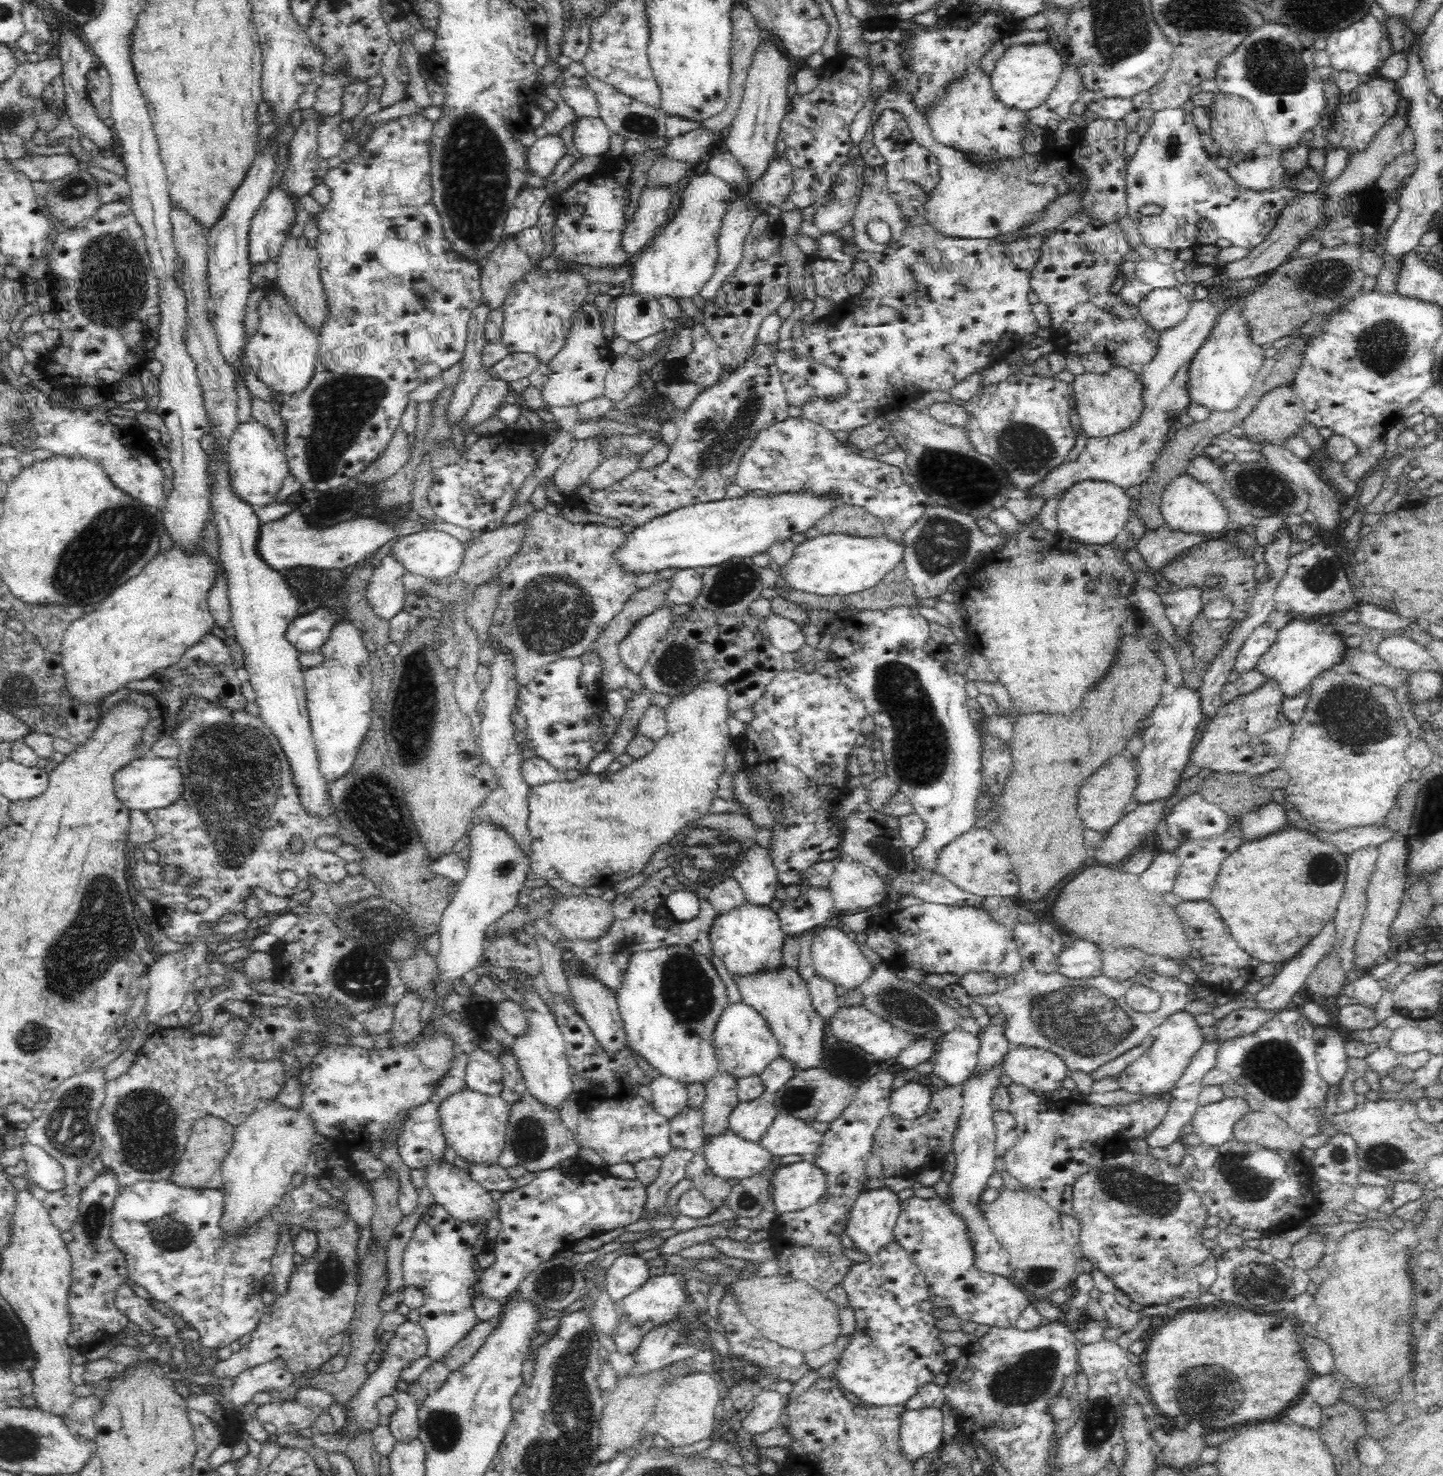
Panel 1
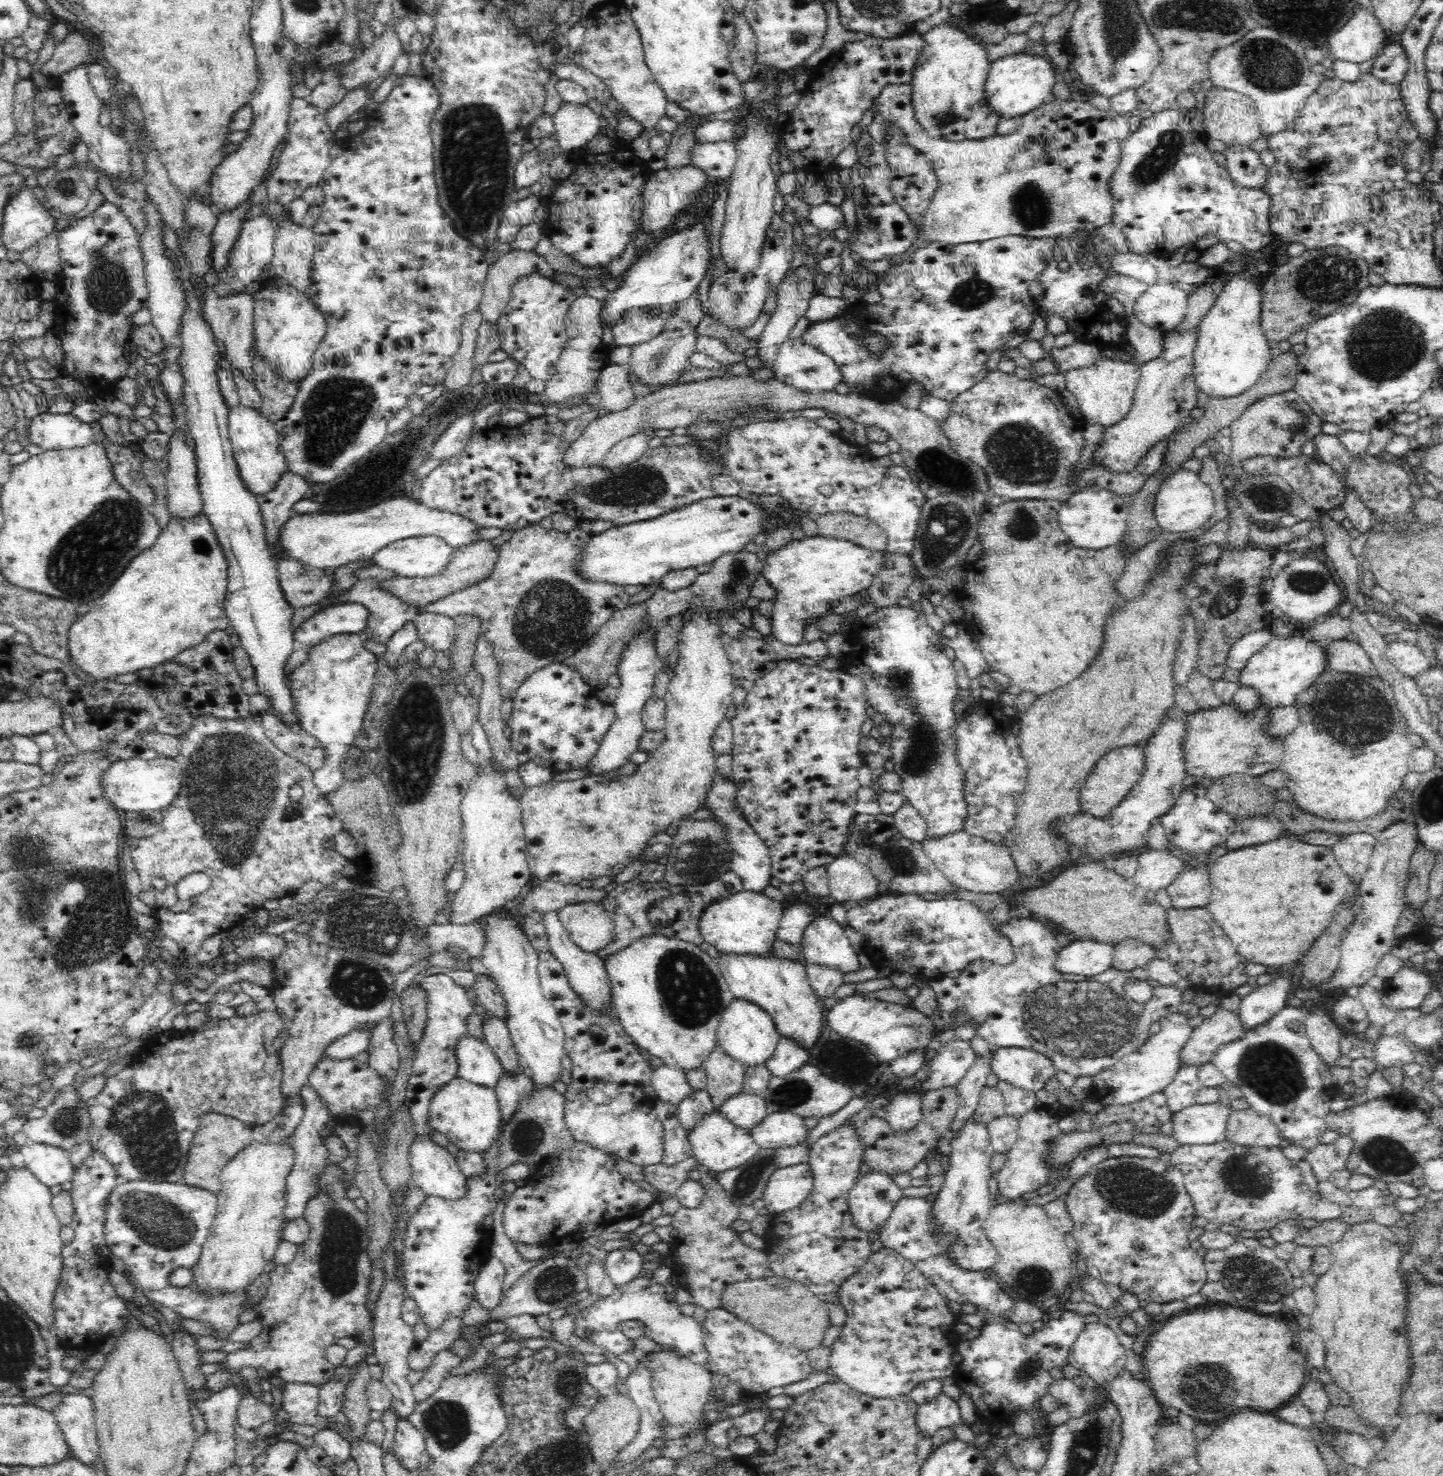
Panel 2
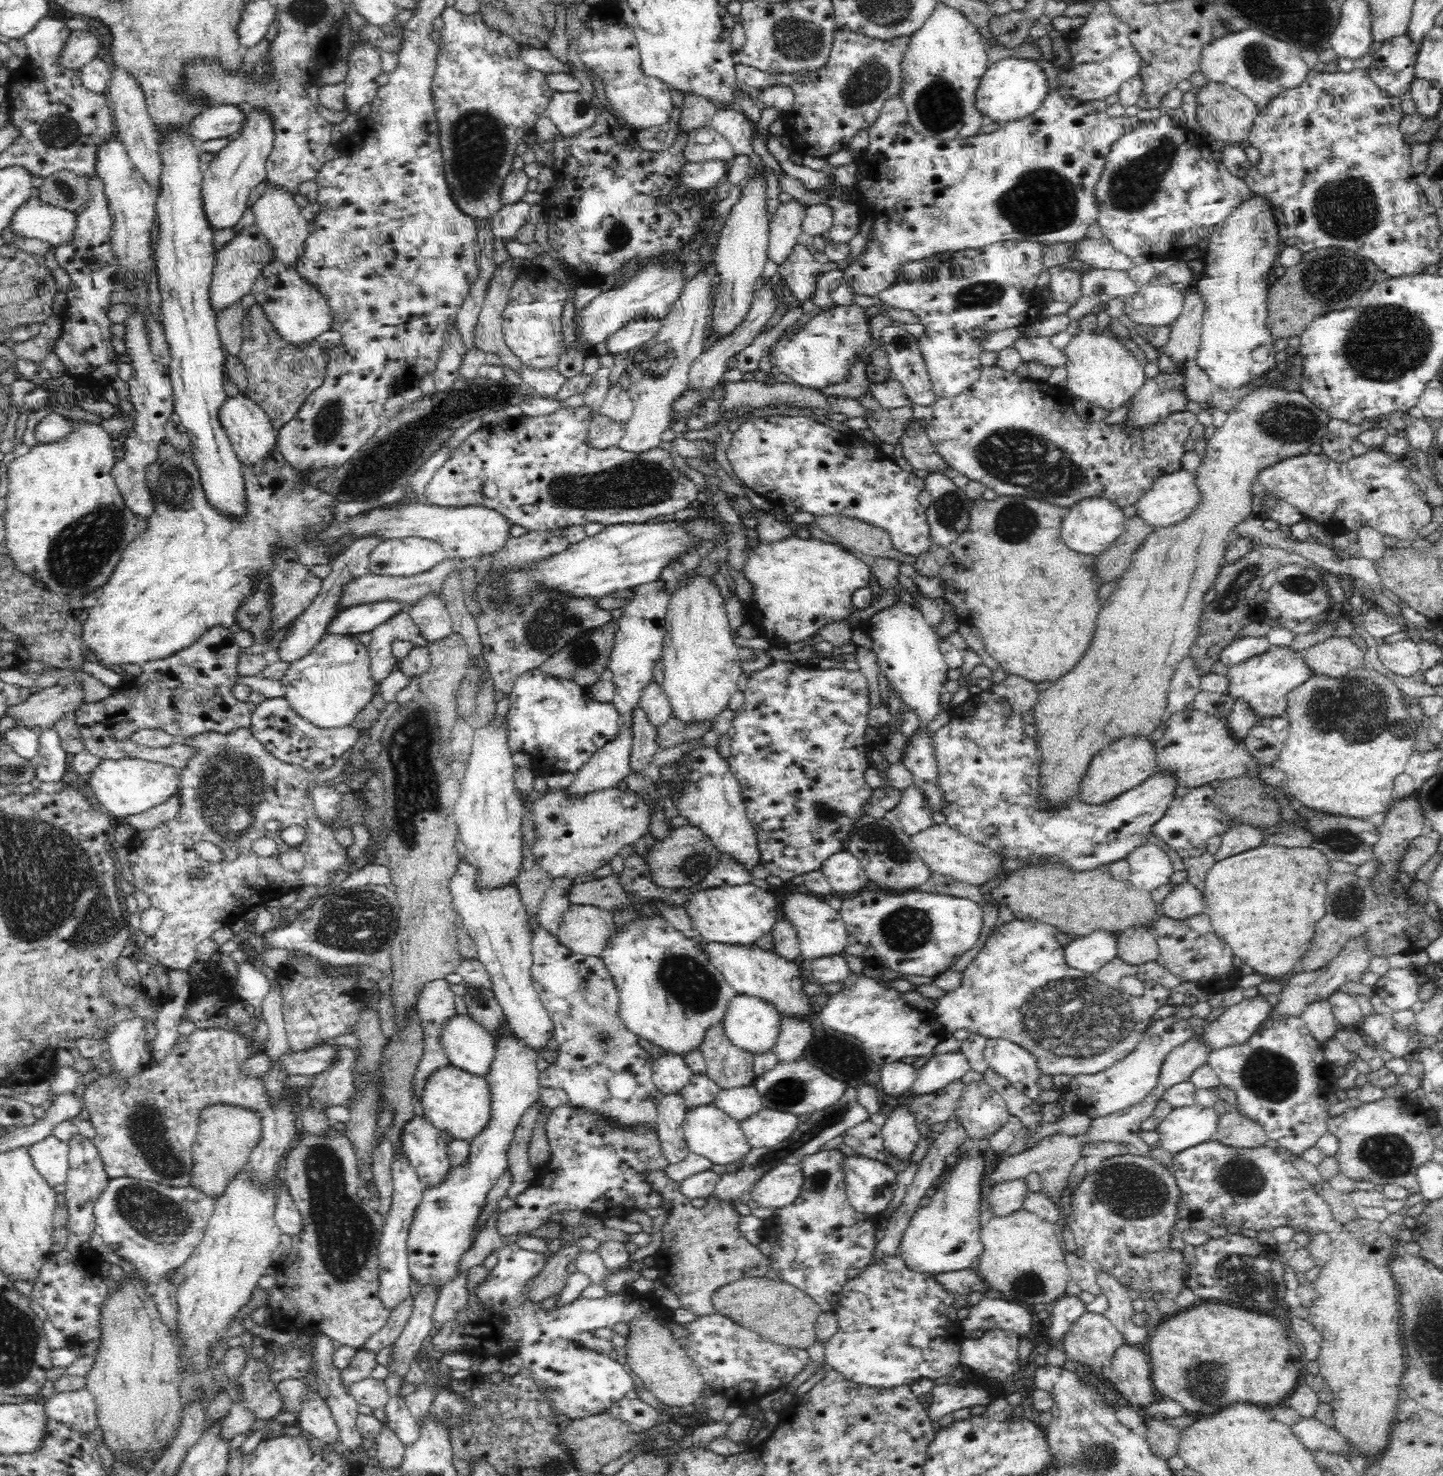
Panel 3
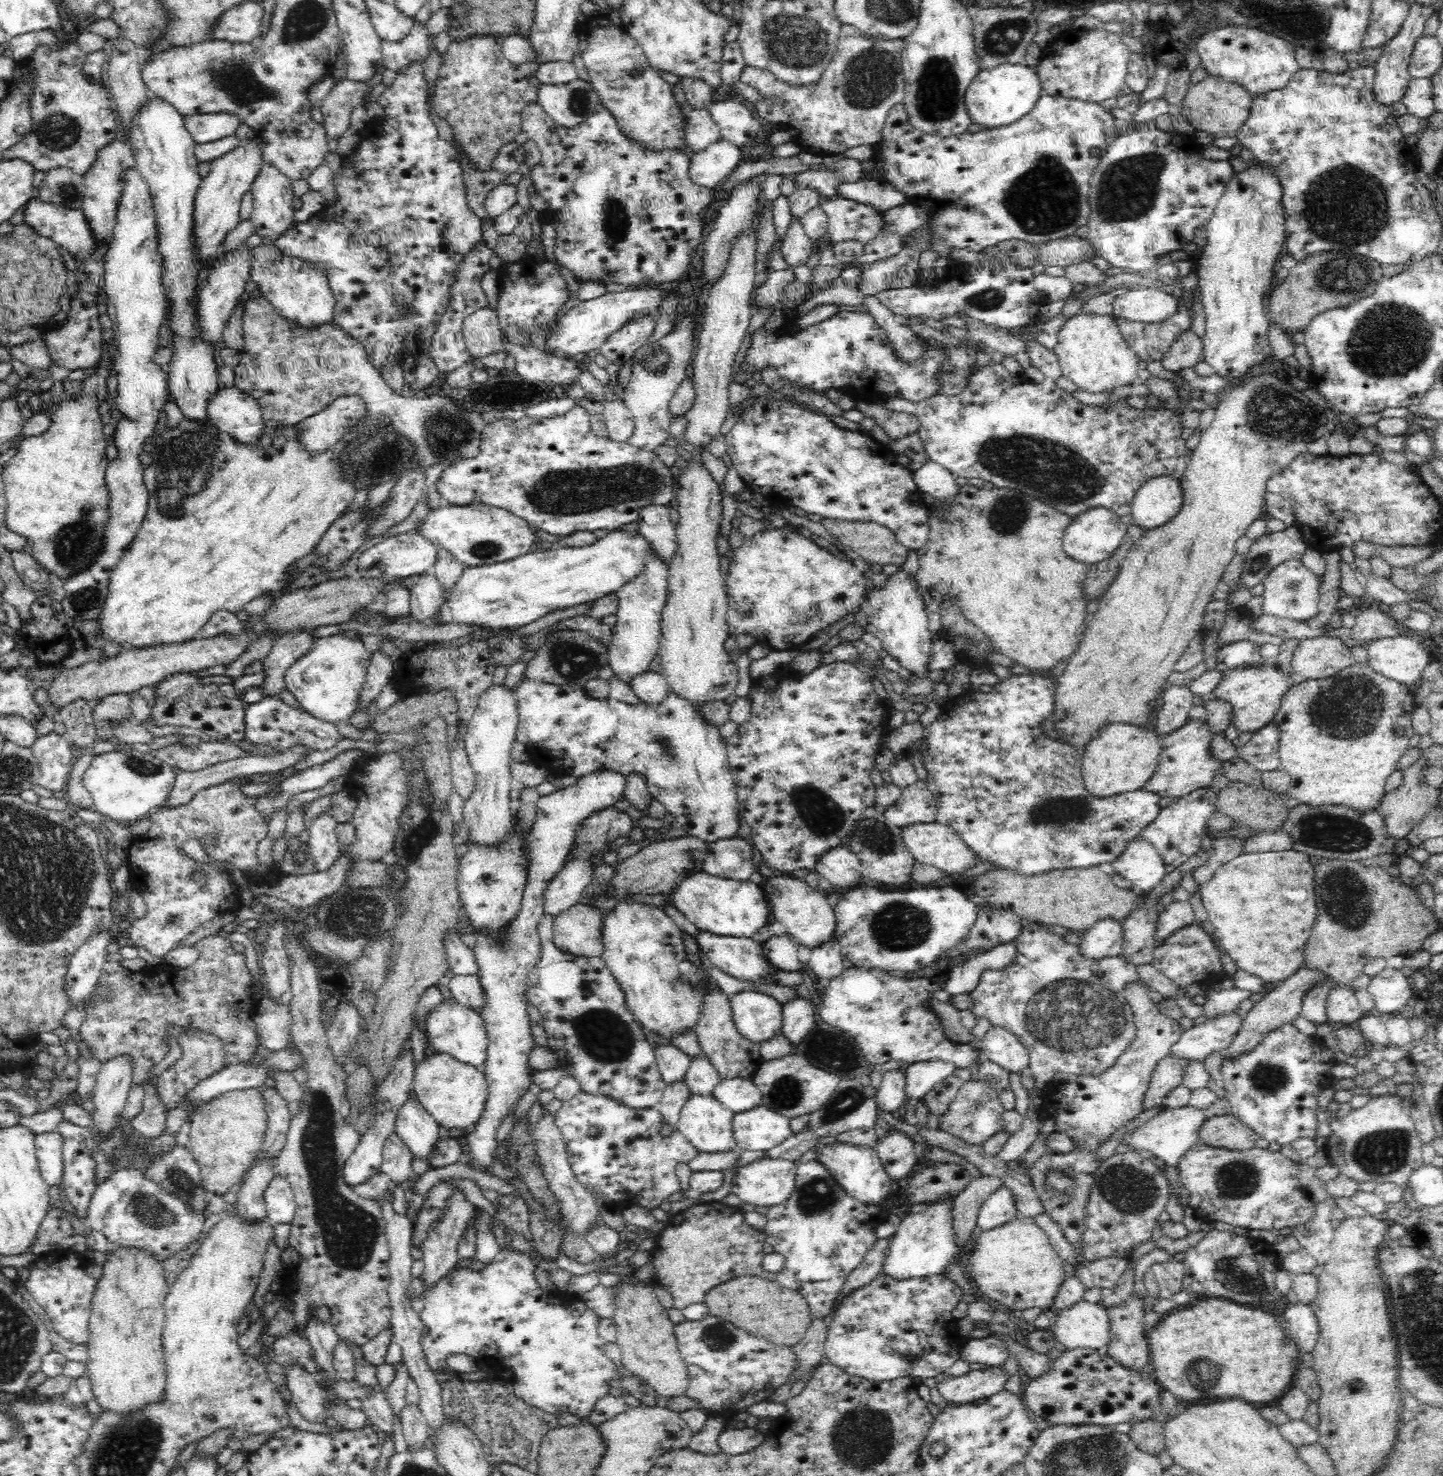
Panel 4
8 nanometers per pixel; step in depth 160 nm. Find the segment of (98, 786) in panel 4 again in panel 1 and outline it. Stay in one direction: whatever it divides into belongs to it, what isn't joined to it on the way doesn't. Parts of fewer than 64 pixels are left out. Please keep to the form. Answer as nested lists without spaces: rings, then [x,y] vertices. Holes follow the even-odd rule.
[[[151,755],[134,760],[114,776],[116,797],[134,811],[152,811],[176,803],[185,790],[185,778],[177,759]]]

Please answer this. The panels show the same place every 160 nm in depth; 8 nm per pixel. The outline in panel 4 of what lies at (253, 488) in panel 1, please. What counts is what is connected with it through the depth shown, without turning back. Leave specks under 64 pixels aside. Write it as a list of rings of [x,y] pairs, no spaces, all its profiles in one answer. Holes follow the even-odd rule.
[[[221,386],[206,406],[216,429],[230,435],[238,444],[250,446],[260,440],[265,421],[258,401],[252,396],[235,386]]]

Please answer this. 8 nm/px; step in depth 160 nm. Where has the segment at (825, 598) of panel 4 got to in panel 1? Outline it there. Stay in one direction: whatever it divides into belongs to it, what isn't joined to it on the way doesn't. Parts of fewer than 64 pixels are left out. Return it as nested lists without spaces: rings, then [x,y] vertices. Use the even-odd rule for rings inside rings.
[[[826,533],[807,539],[795,548],[793,558],[780,566],[782,578],[796,590],[820,596],[846,596],[876,586],[898,562],[903,560],[904,543],[884,534],[875,537]],[[770,614],[766,621],[766,636],[769,641],[784,653],[800,650],[805,644],[800,625],[790,619]]]

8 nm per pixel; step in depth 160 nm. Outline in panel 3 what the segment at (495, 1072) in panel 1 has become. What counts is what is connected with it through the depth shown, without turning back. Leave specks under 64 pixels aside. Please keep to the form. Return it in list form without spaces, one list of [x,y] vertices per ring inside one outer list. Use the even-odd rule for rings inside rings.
[[[469,1015],[452,1016],[444,1022],[441,1044],[448,1055],[449,1064],[485,1077],[496,1056],[495,1039],[474,1022]]]

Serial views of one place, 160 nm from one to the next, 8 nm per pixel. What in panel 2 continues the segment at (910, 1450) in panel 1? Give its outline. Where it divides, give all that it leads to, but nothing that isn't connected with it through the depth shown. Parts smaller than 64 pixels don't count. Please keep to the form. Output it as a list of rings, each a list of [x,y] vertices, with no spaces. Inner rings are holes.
[[[943,1392],[934,1400],[918,1405],[915,1425],[922,1436],[934,1436],[940,1428],[962,1422],[958,1401],[954,1401]]]

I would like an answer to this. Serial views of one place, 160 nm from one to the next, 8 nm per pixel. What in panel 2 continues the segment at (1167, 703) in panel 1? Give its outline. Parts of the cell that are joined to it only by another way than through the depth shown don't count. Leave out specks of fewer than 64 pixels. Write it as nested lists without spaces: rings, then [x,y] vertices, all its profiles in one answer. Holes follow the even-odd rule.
[[[1175,704],[1165,712],[1159,728],[1150,735],[1144,746],[1142,777],[1124,800],[1114,806],[1110,817],[1094,819],[1094,816],[1080,812],[1074,817],[1066,816],[1066,819],[1057,821],[1057,832],[1062,839],[1070,840],[1076,848],[1085,848],[1083,861],[1109,863],[1118,852],[1135,854],[1147,847],[1146,838],[1152,822],[1167,814],[1186,789],[1182,784],[1187,776],[1184,753],[1184,738],[1188,734],[1186,716],[1188,713]]]

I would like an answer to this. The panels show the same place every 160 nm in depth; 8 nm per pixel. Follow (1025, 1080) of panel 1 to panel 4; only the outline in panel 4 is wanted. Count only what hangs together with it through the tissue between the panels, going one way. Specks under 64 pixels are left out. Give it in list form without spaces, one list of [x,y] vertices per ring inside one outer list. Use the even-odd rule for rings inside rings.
[[[991,1027],[981,1040],[979,1048],[987,1060],[1009,1073],[1017,1072],[1020,1075],[1024,1068],[1029,1067],[1028,1049],[1014,1034],[1002,1027]]]

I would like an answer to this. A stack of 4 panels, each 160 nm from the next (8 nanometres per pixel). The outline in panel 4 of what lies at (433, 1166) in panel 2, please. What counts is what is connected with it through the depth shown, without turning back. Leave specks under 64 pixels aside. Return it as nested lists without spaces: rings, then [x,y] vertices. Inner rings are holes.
[[[406,1098],[396,1116],[395,1133],[416,1158],[428,1162],[436,1148],[440,1125],[419,1101]]]

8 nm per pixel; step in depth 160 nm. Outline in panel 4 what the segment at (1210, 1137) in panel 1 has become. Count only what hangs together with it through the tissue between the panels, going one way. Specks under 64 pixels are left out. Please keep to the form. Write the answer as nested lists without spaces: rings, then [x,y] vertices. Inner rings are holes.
[[[1190,1105],[1182,1108],[1167,1108],[1139,1126],[1125,1139],[1104,1141],[1095,1150],[1095,1158],[1102,1161],[1106,1160],[1109,1156],[1113,1155],[1115,1148],[1120,1143],[1124,1143],[1129,1144],[1134,1148],[1148,1150],[1148,1152],[1152,1152],[1154,1156],[1164,1160],[1166,1165],[1175,1166],[1177,1168],[1180,1158],[1199,1141],[1198,1130],[1200,1130],[1200,1126],[1202,1126],[1204,1122],[1206,1122],[1204,1109],[1194,1108]]]

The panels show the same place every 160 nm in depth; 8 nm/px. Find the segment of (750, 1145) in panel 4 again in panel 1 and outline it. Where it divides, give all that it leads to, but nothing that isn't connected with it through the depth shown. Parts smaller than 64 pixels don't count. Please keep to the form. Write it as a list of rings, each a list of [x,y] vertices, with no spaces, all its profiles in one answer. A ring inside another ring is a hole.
[[[778,1113],[762,1136],[760,1144],[774,1157],[794,1154],[811,1158],[820,1148],[822,1136],[805,1120]]]

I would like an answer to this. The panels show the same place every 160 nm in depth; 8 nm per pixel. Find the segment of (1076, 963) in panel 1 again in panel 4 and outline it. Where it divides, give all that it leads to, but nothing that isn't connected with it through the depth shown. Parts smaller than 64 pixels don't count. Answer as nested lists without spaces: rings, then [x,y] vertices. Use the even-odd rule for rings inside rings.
[[[1106,918],[1094,922],[1088,930],[1081,933],[1079,953],[1084,958],[1106,958],[1122,955],[1124,948],[1123,926],[1120,920]]]

